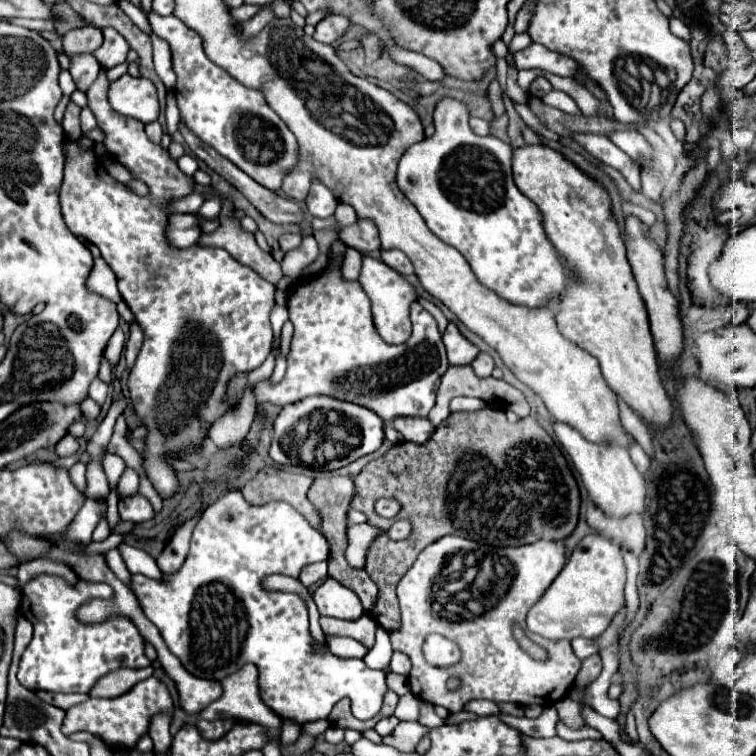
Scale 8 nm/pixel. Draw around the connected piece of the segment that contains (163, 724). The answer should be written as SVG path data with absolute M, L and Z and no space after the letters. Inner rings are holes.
M155 715L151 723L151 739L155 743L157 753L167 753L171 745L171 733L169 733L169 719L167 715Z

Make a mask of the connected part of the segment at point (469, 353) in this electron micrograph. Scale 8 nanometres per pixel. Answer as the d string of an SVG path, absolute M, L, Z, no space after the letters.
M455 323L447 325L443 333L443 343L447 347L447 357L451 365L469 365L479 353L479 349L461 335Z

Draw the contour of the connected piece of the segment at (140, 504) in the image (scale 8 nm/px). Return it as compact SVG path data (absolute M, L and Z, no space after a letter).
M139 493L119 501L119 515L123 521L129 521L129 523L145 523L155 517L151 503Z

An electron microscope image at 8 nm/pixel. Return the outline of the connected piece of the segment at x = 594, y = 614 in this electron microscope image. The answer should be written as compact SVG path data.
M587 535L563 571L527 615L527 627L547 639L599 637L625 605L625 561L621 549L605 537Z

